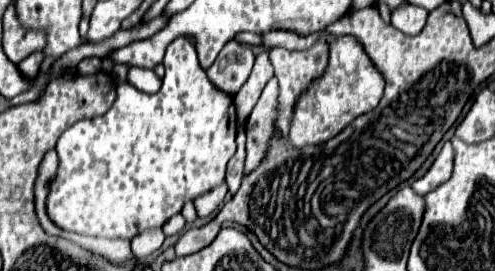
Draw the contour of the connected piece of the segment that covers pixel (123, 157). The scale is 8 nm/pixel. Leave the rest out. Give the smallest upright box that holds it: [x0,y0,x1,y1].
[47,38,237,240]

